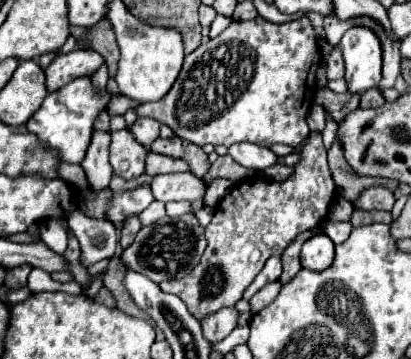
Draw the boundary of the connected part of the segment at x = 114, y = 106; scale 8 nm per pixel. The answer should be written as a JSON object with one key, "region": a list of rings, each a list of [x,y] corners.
{"region":[[[114,96],[112,102],[110,102],[110,106],[108,106],[108,114],[110,116],[116,116],[116,114],[122,116],[126,110],[130,110],[130,108],[135,108],[139,105],[139,102],[126,98],[126,96]]]}

